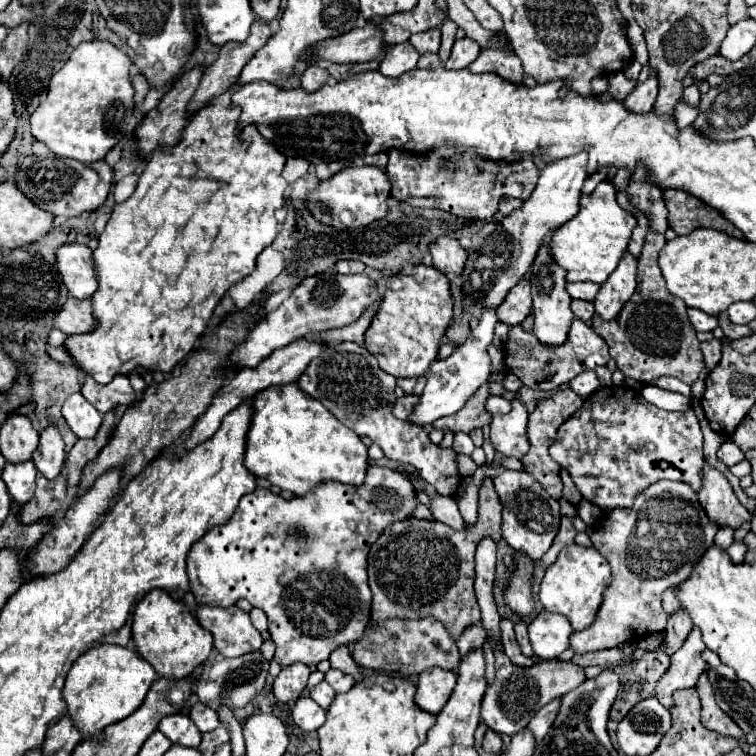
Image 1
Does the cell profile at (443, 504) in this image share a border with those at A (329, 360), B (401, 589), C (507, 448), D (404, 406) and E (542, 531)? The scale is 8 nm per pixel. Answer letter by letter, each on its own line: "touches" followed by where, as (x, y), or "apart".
A: touches (447, 495)
B: touches (450, 526)
C: apart
D: apart
E: apart

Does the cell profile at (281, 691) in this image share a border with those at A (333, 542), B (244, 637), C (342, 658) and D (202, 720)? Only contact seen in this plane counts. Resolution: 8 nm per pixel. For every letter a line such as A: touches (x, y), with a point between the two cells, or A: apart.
A: touches (295, 663)
B: apart
C: apart
D: apart

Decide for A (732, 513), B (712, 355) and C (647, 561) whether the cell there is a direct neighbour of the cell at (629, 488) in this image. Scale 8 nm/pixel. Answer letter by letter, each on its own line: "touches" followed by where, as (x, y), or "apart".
A: touches (701, 475)
B: apart
C: touches (647, 487)

